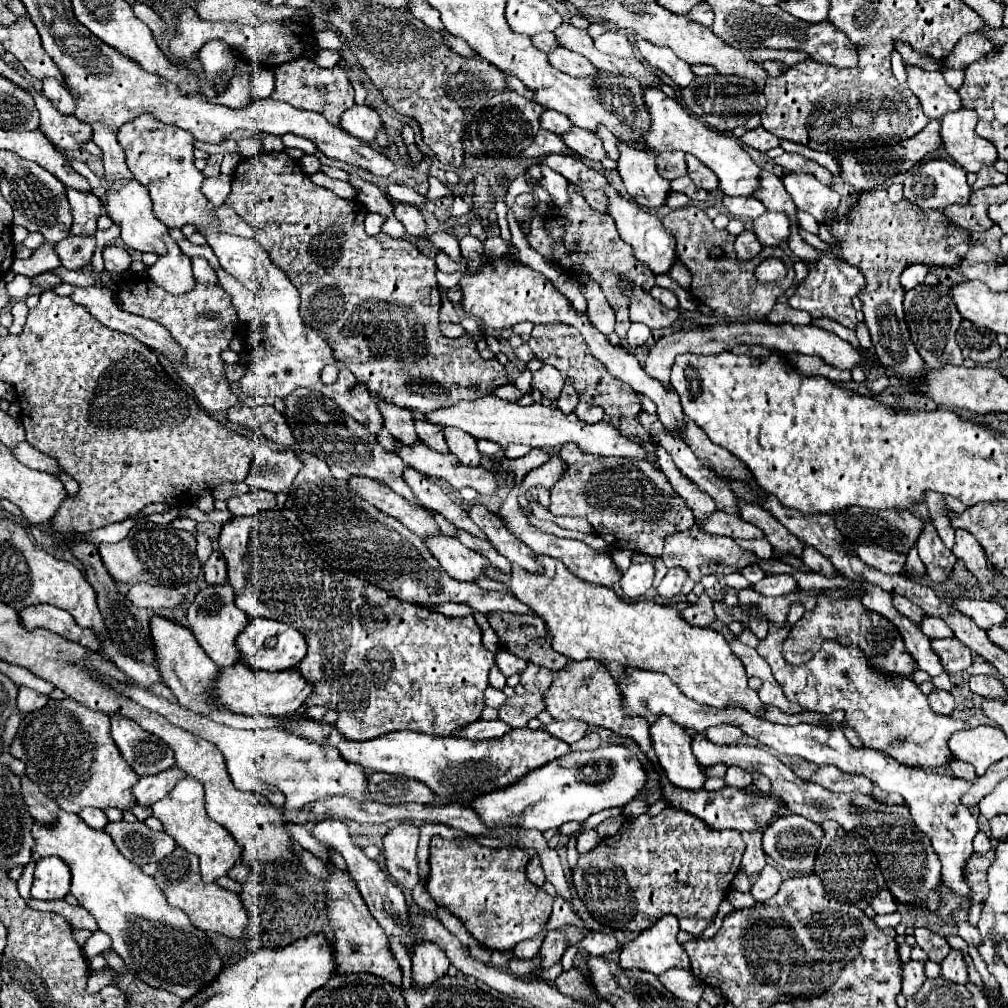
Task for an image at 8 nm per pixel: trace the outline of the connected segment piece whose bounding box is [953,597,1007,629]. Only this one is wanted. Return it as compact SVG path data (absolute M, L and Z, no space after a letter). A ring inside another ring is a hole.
M965 597L965 599L957 599L953 607L961 609L981 629L991 629L993 625L1001 625L1007 619L1005 609L995 601L977 601L977 599Z

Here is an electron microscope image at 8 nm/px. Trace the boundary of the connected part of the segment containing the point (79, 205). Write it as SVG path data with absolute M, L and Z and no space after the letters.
M67 189L67 199L73 211L71 235L95 235L97 219L101 217L101 201L95 195L83 195L81 191Z

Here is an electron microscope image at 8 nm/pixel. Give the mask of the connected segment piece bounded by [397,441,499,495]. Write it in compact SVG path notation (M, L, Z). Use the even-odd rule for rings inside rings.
M421 441L413 443L411 447L397 443L397 447L397 455L403 459L403 463L407 467L417 469L429 479L443 479L455 489L473 487L481 495L493 495L499 491L495 475L485 467L465 467L455 455L437 453Z

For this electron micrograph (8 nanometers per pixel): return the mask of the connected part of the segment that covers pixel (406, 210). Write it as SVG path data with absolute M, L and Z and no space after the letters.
M395 203L395 215L405 225L409 235L413 235L415 239L425 239L425 219L419 209L415 209L413 205Z

